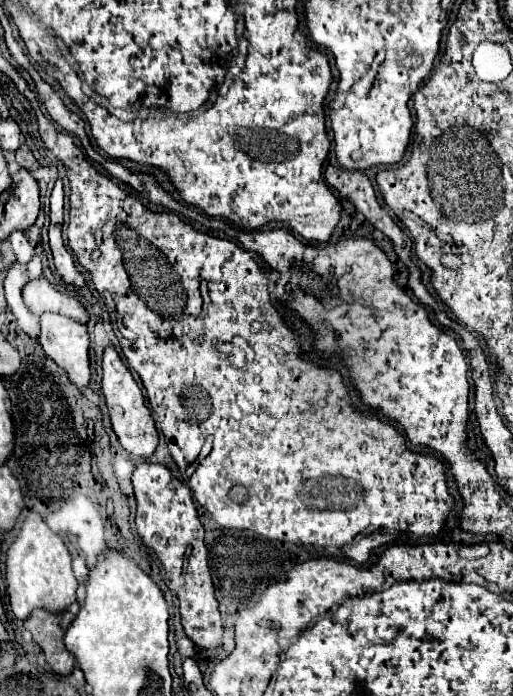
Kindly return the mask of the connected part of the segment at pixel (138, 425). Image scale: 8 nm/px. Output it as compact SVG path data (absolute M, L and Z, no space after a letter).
M107 347L103 353L103 381L101 381L101 389L109 407L109 417L113 423L113 429L121 441L121 445L125 447L127 453L131 453L133 457L139 459L147 459L153 455L153 451L157 449L159 443L159 435L153 423L153 417L145 405L143 393L137 385L137 381L133 379L131 371L125 367L123 359L119 357L119 353L113 347Z

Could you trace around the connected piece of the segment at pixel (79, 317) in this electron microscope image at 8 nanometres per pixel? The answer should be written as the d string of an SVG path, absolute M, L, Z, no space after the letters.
M45 277L35 279L25 285L23 301L27 303L27 307L35 315L43 315L47 311L53 311L53 313L71 317L79 323L89 321L89 313L85 311L85 307L75 297L59 293L53 285L49 285L49 281Z

